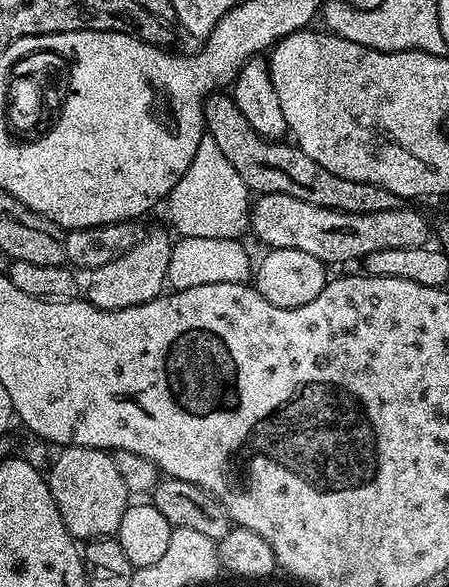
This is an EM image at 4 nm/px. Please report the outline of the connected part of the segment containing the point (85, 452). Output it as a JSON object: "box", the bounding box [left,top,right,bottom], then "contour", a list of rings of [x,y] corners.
{"box":[45,447,129,541],"contour":[[[64,447],[58,453],[51,468],[46,468],[45,478],[65,529],[76,541],[114,536],[129,505],[129,492],[117,471],[114,454],[98,447]]]}

